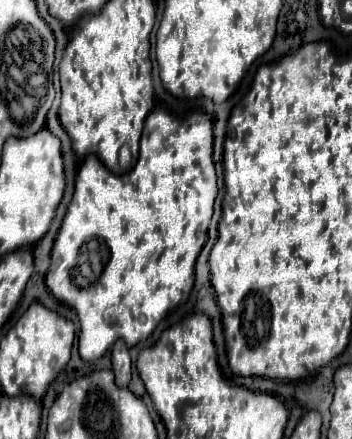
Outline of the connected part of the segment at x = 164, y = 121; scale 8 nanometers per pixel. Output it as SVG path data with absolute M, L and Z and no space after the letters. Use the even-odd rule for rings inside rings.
M164 108L152 110L144 122L138 162L124 174L108 172L98 156L84 158L46 272L50 292L78 312L78 348L82 360L96 362L116 340L124 340L128 348L136 346L154 332L158 322L174 306L188 298L194 284L194 264L206 242L214 200L216 170L212 162L212 120L204 112L178 118Z

